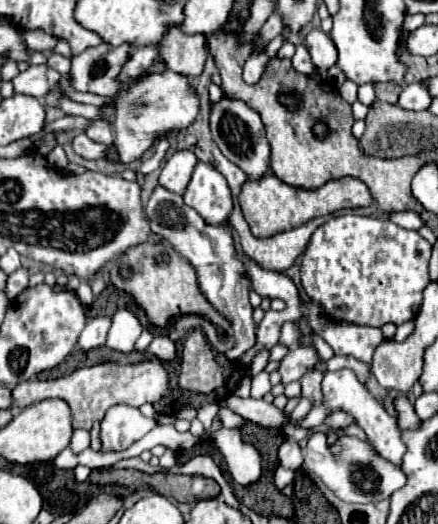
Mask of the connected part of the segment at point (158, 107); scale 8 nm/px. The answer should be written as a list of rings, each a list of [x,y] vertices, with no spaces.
[[[156,65],[156,69],[144,77],[144,81],[136,81],[132,89],[116,97],[112,107],[102,107],[102,111],[108,119],[92,121],[92,125],[86,129],[86,135],[92,141],[104,141],[112,145],[110,157],[130,163],[136,161],[152,145],[152,139],[156,135],[166,135],[170,131],[188,127],[198,113],[198,97],[188,85],[186,77],[168,71],[164,65]]]

